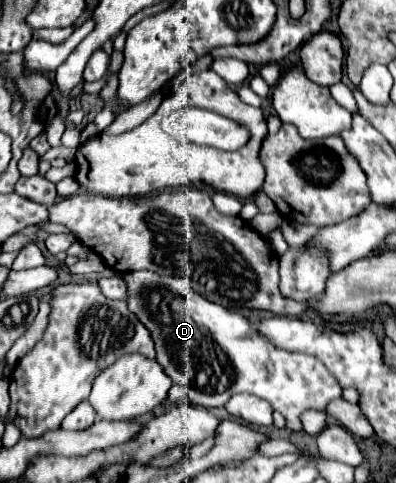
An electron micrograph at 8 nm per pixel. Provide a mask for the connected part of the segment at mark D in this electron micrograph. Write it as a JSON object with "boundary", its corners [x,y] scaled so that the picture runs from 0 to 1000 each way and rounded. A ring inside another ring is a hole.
{"boundary":[[[338,561],[318,565],[313,582],[328,602],[323,636],[328,644],[359,665],[359,673],[379,685],[389,710],[394,710],[394,743],[419,768],[419,776],[460,797],[470,805],[470,818],[490,839],[535,847],[535,843],[566,843],[571,830],[586,818],[601,814],[631,814],[646,818],[687,839],[692,851],[707,851],[722,872],[727,888],[753,892],[758,880],[758,855],[773,847],[803,847],[813,851],[838,826],[859,822],[864,805],[854,801],[854,789],[803,752],[803,743],[783,735],[753,735],[737,727],[717,727],[697,714],[687,714],[641,669],[631,669],[601,640],[576,640],[545,627],[530,627],[525,619],[505,615],[485,602],[485,594],[465,578],[409,578],[404,569],[389,569],[384,561]]]}

